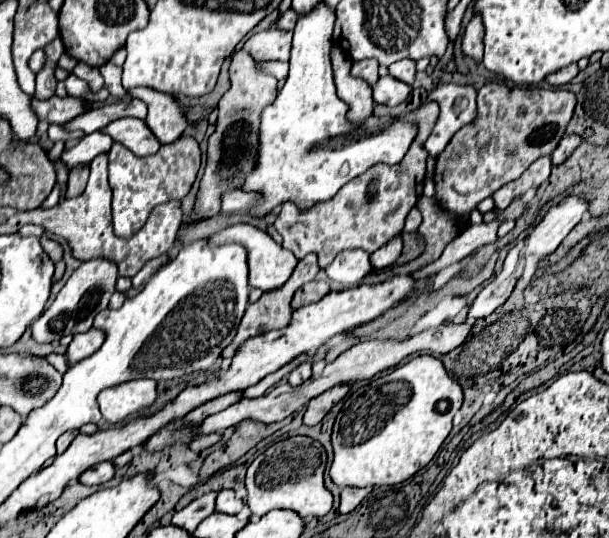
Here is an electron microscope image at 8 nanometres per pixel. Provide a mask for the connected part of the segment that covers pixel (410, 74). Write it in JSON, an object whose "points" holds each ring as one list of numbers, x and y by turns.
{"points":[[403,59,403,61,397,61,389,67,389,73,395,77,395,79,403,79,403,83,409,83,413,85,413,79,415,79,415,61,413,59]]}

